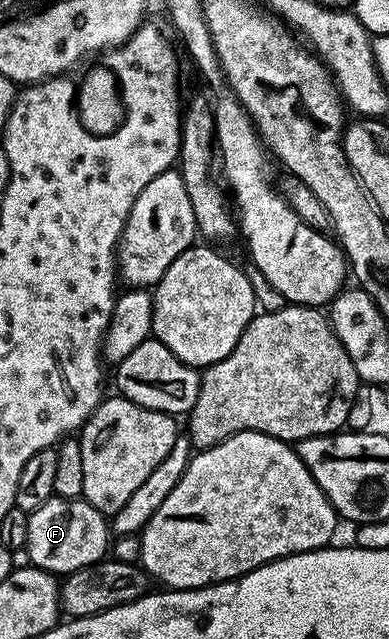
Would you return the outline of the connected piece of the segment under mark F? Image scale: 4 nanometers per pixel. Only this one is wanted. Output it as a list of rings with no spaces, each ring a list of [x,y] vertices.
[[[54,495],[28,514],[26,546],[31,564],[55,577],[65,577],[107,558],[112,547],[112,527],[86,499],[65,499]]]

